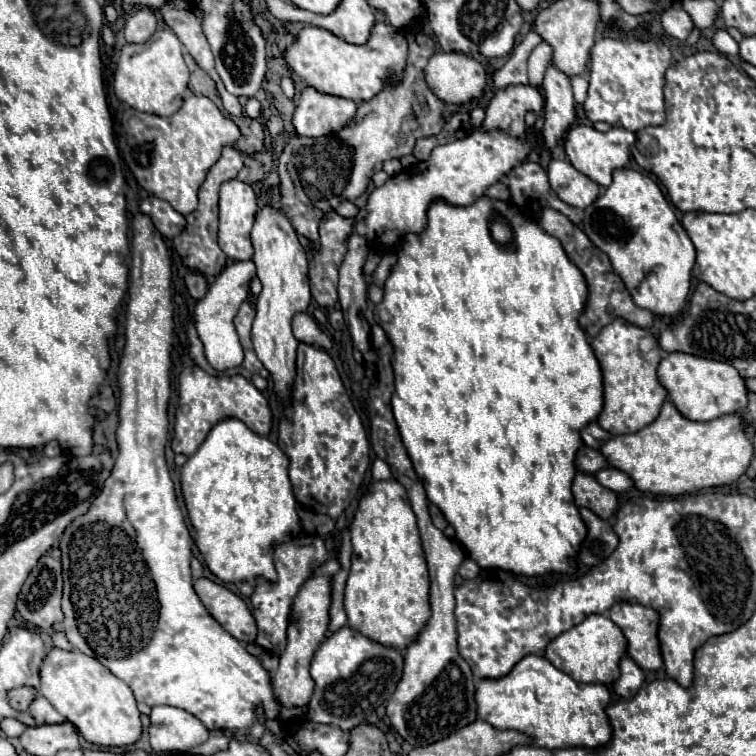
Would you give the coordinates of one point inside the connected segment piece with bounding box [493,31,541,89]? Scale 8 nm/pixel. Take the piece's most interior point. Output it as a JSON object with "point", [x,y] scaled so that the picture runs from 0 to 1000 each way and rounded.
{"point":[680,95]}

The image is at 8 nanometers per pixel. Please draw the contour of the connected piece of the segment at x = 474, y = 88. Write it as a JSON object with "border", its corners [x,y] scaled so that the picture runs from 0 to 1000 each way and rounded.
{"border":[[[575,70],[562,89],[562,104],[586,136],[618,136],[642,118],[636,83],[615,70]]]}

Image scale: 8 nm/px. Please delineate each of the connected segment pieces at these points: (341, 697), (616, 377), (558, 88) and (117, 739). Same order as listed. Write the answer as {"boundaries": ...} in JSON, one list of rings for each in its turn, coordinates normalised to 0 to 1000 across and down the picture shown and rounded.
{"boundaries":[[[[454,829],[425,851],[419,858],[411,893],[417,901],[417,917],[409,927],[406,951],[433,959],[446,959],[451,964],[470,964],[483,956],[501,933],[509,933],[520,919],[533,890],[533,866],[517,856],[499,853],[480,843],[478,837]]],[[[813,422],[784,451],[782,459],[798,491],[800,536],[790,560],[808,575],[840,573],[861,562],[874,544],[882,515],[872,507],[869,485],[874,480],[874,459],[861,438],[848,435],[827,422]]],[[[726,86],[718,104],[721,118],[721,163],[716,171],[716,192],[734,197],[742,179],[750,176],[761,160],[761,131],[755,120],[755,107],[737,89]]],[[[70,856],[54,882],[54,919],[123,985],[171,988],[187,978],[187,943],[173,909],[123,869]]]]}

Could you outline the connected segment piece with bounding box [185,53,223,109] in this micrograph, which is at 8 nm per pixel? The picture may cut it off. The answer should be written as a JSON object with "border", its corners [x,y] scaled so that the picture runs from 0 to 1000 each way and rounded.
{"border":[[[245,70],[245,78],[247,78],[247,86],[250,86],[250,91],[253,91],[253,107],[250,107],[250,118],[255,120],[255,123],[261,123],[261,126],[271,126],[271,128],[276,128],[290,144],[295,144],[292,142],[292,131],[290,131],[290,123],[287,123],[287,115],[284,115],[284,110],[282,110],[282,104],[255,81],[255,75],[250,73],[250,70]]]}

